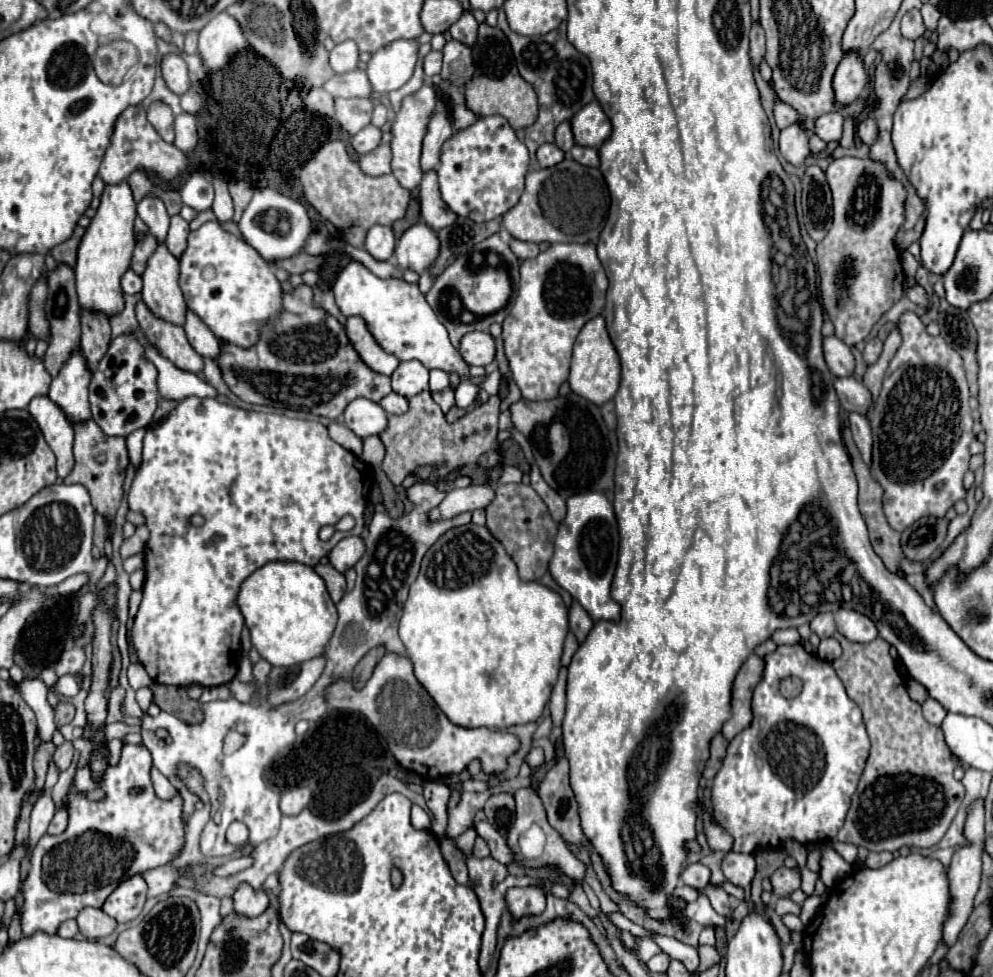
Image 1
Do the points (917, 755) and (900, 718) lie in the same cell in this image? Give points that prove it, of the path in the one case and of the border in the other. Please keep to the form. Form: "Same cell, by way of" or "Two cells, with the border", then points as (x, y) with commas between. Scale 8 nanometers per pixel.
Same cell, by way of (907, 738)

